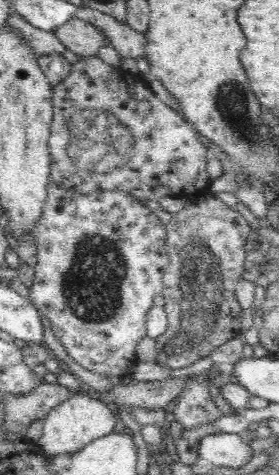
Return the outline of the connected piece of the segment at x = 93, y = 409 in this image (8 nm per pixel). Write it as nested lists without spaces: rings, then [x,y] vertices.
[[[79,393],[75,399],[65,401],[57,409],[49,411],[49,415],[43,421],[45,421],[43,437],[37,441],[37,445],[47,455],[59,457],[59,455],[75,455],[77,451],[81,451],[85,445],[93,443],[95,439],[109,435],[117,423],[117,413],[107,403],[101,403],[95,397]]]

